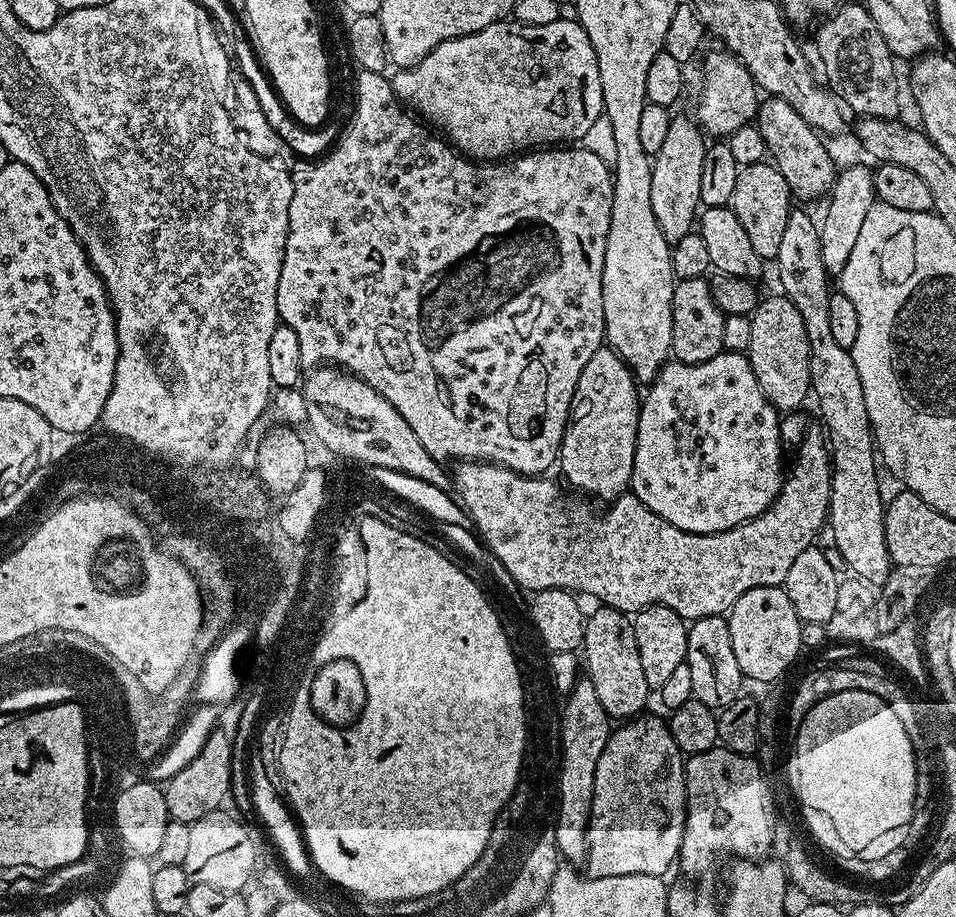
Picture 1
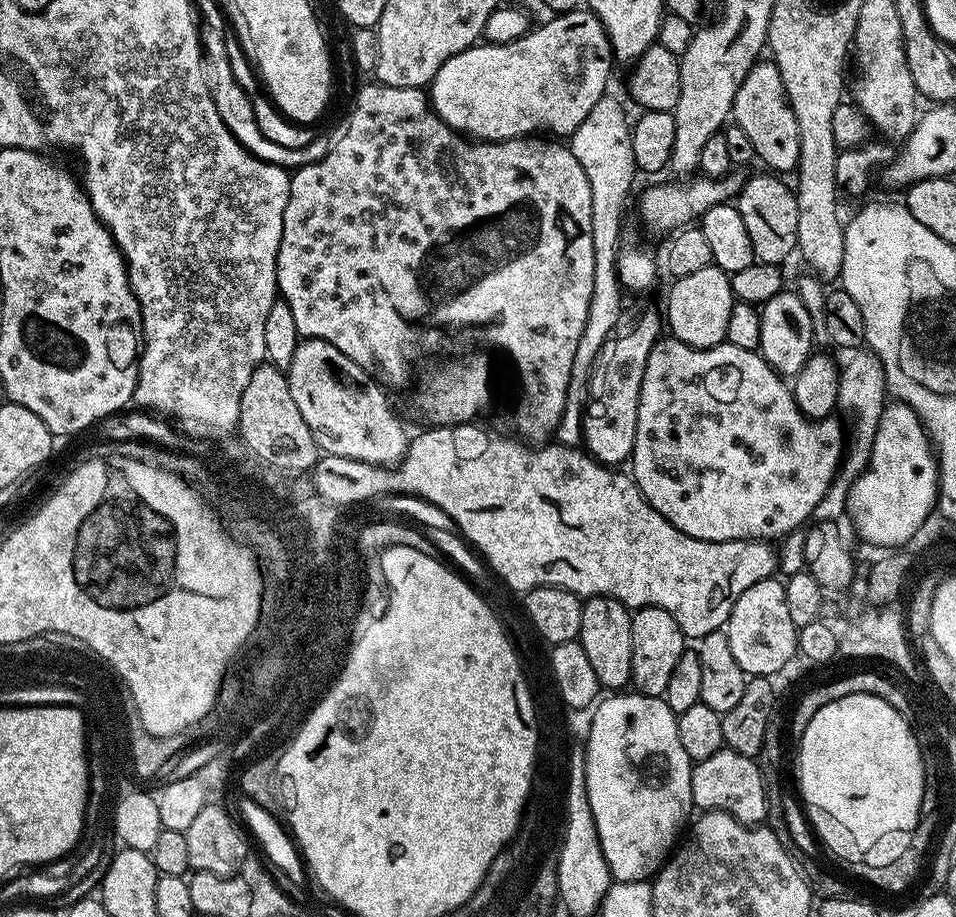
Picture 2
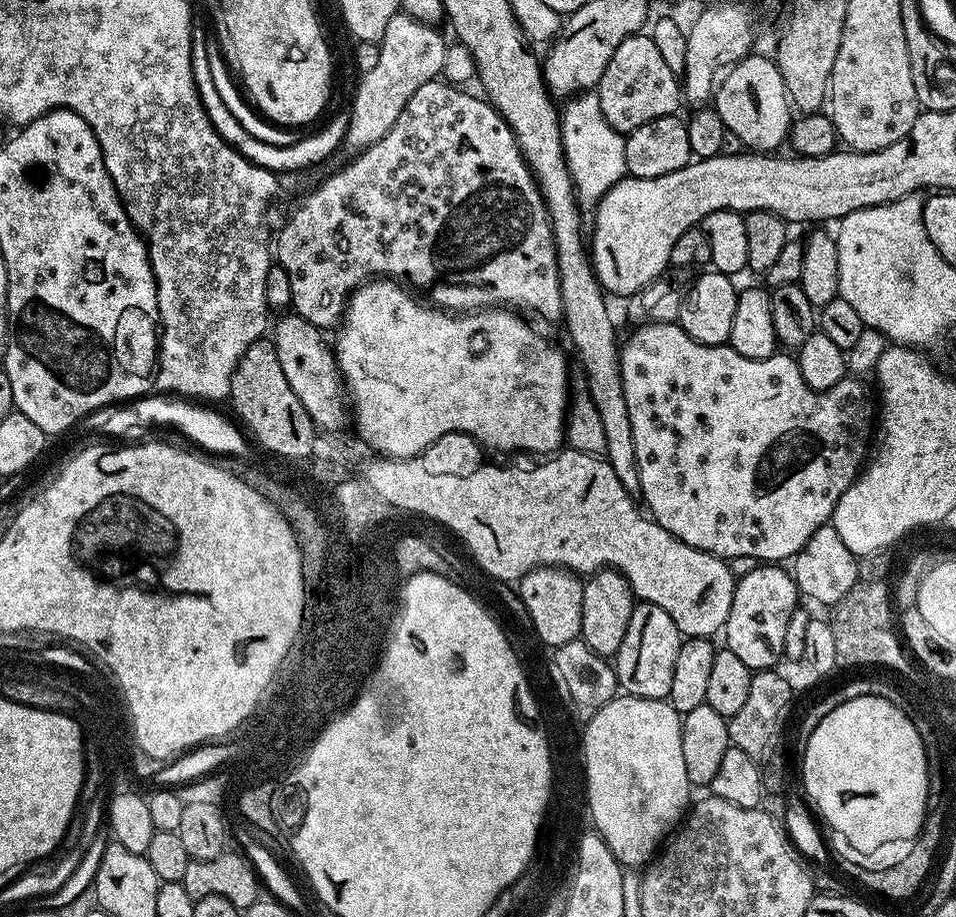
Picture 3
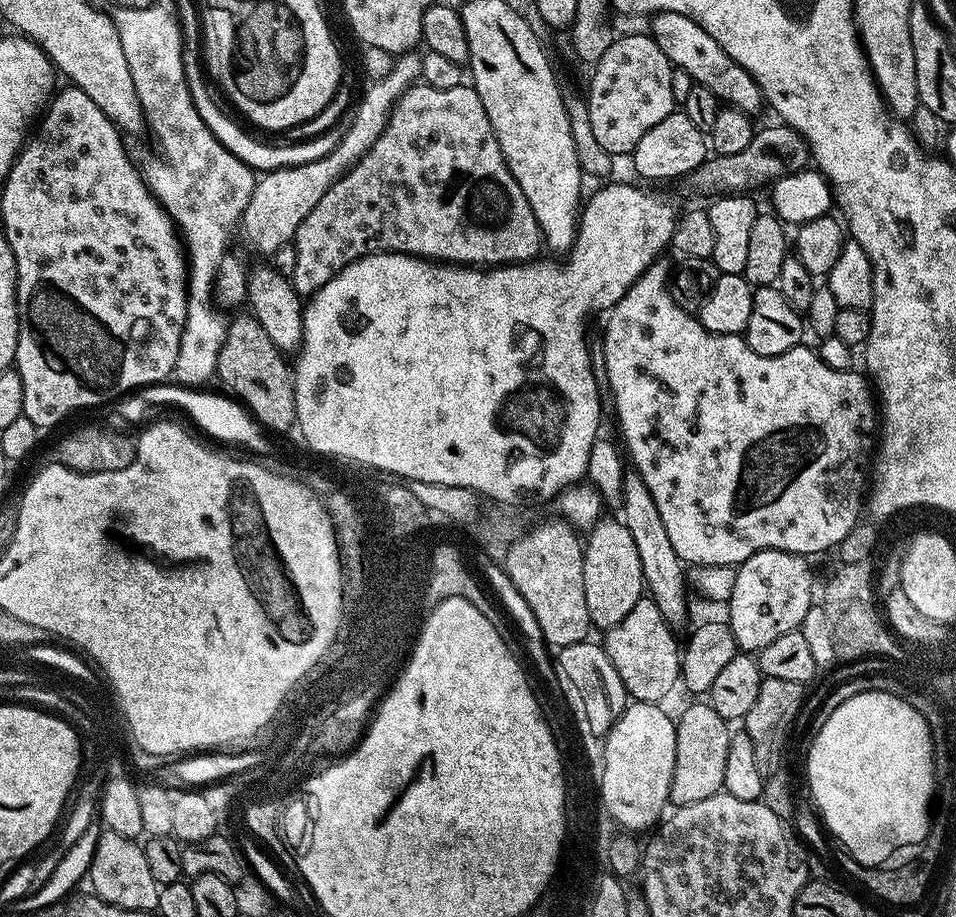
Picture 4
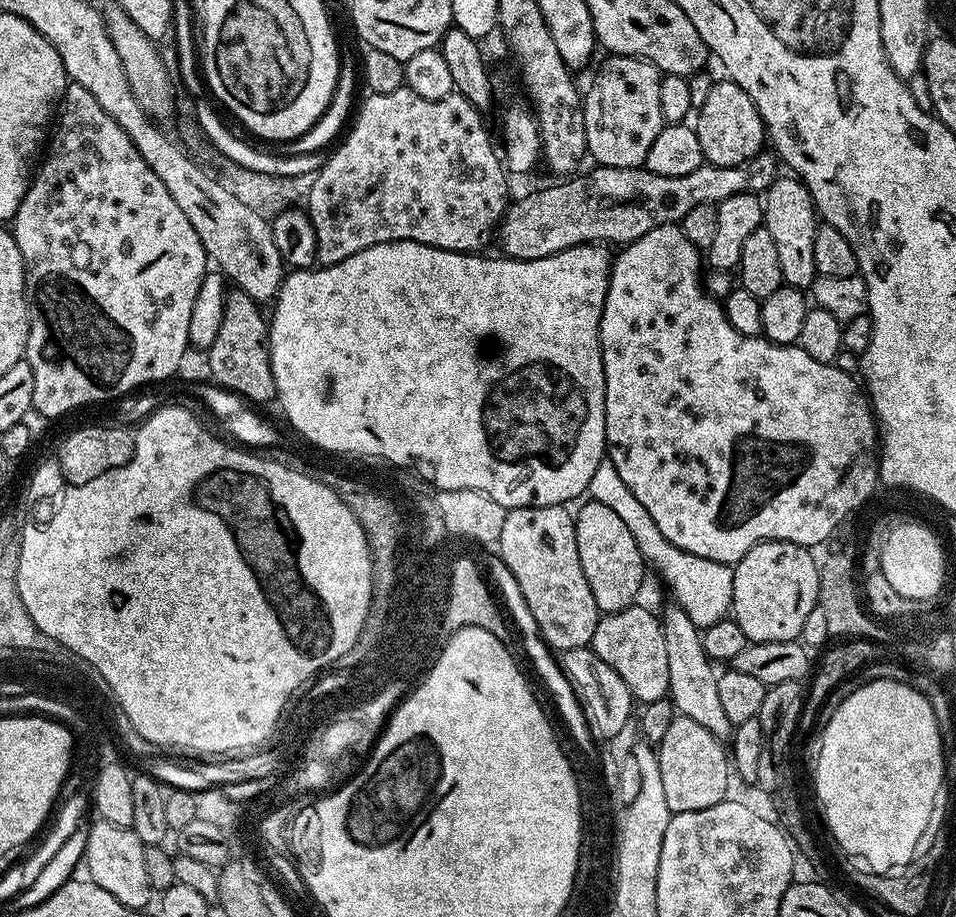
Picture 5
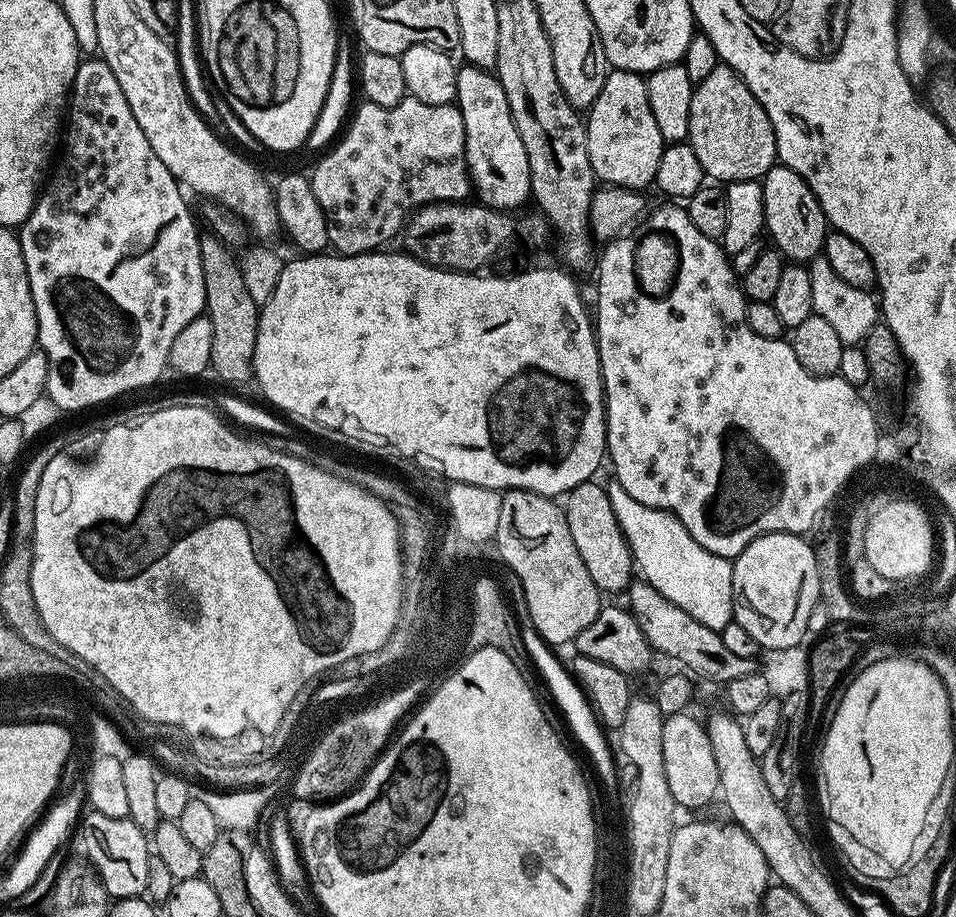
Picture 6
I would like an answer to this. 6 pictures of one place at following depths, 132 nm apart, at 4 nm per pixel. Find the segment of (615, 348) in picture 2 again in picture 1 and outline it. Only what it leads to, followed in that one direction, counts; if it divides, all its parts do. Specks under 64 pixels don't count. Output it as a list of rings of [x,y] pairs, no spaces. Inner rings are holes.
[[[601,346],[594,350],[590,362],[586,362],[582,369],[582,378],[578,378],[568,411],[568,425],[558,453],[558,469],[568,479],[569,489],[588,498],[597,496],[603,502],[611,502],[625,495],[632,483],[642,399],[641,393],[636,393],[636,388],[636,377],[614,349]]]

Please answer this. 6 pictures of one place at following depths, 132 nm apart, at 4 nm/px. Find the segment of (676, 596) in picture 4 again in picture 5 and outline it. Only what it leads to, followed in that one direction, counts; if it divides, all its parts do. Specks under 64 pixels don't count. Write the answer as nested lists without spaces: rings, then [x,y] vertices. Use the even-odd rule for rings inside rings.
[[[668,602],[664,612],[659,613],[662,634],[666,638],[666,662],[670,665],[670,682],[668,696],[672,707],[679,715],[698,722],[698,726],[706,726],[710,734],[714,734],[721,742],[727,741],[734,731],[734,725],[718,698],[718,672],[713,661],[708,659],[706,650],[702,646],[701,629],[690,622],[690,614],[682,610],[682,606],[675,602]]]

